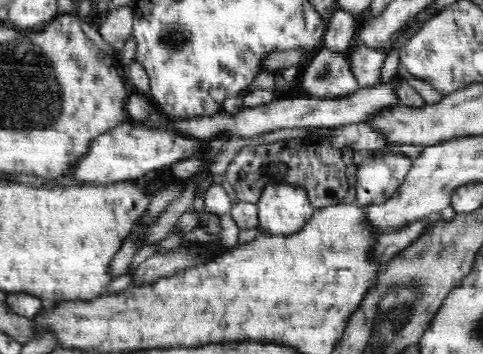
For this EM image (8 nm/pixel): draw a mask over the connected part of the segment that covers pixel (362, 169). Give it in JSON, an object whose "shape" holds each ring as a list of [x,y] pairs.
{"shape":[[[381,151],[365,158],[356,173],[356,203],[366,207],[389,200],[411,170],[412,159],[395,151]]]}

